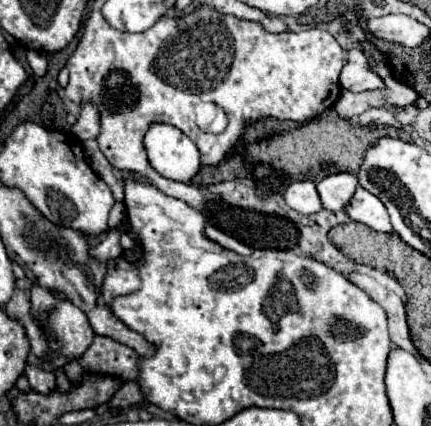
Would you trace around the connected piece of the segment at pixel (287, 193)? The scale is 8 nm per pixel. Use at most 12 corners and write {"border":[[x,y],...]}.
{"border":[[314,181],[291,182],[283,197],[302,215],[322,209]]}

